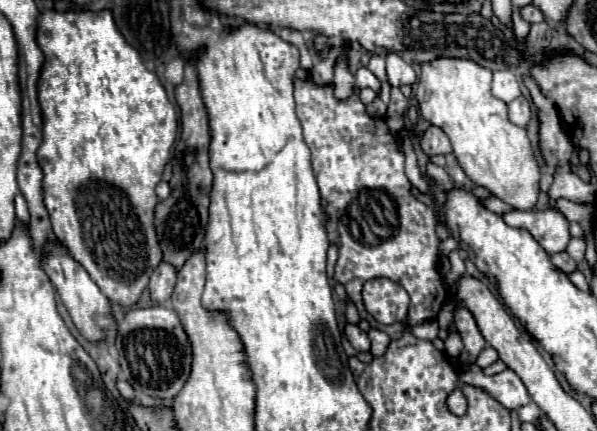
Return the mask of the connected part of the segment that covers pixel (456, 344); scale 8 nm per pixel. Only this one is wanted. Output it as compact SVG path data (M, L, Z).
M450 333L444 345L446 345L446 353L448 353L450 357L458 357L458 355L460 355L460 351L464 349L462 339L460 339L460 335L458 335L458 333Z

